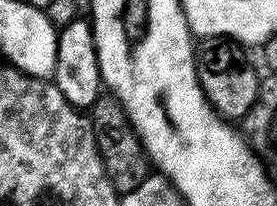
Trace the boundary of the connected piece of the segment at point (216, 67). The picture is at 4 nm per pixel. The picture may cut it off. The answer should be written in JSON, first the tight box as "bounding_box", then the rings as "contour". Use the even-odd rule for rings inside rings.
{"bounding_box":[195,36,261,122],"contour":[[[205,36],[195,45],[196,77],[204,91],[204,97],[212,108],[229,122],[239,121],[254,106],[260,89],[261,73],[252,69],[244,57],[245,49],[227,36]]]}

